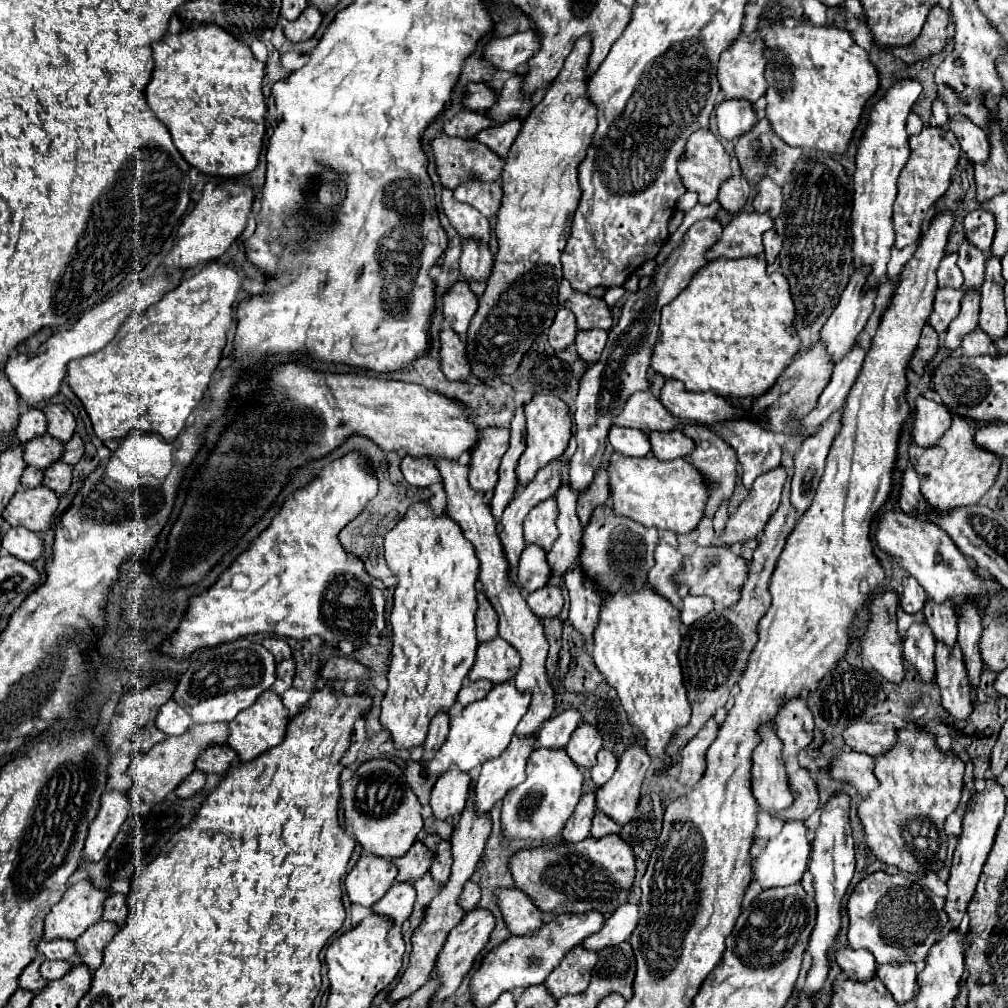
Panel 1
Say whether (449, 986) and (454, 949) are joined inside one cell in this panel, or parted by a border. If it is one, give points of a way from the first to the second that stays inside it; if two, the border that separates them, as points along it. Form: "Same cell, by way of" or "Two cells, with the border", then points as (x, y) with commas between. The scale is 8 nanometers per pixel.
Same cell, by way of (445, 966)

